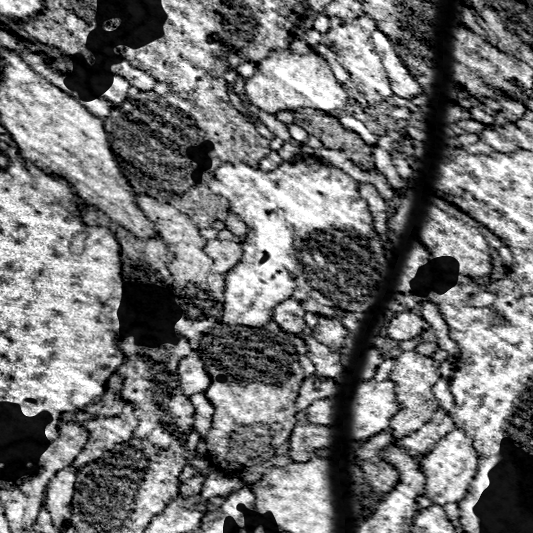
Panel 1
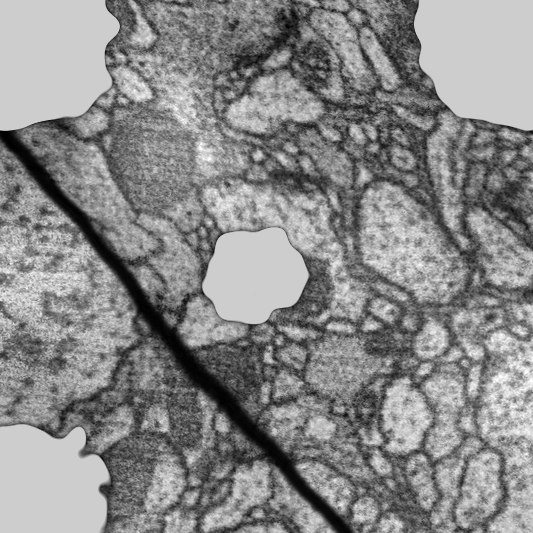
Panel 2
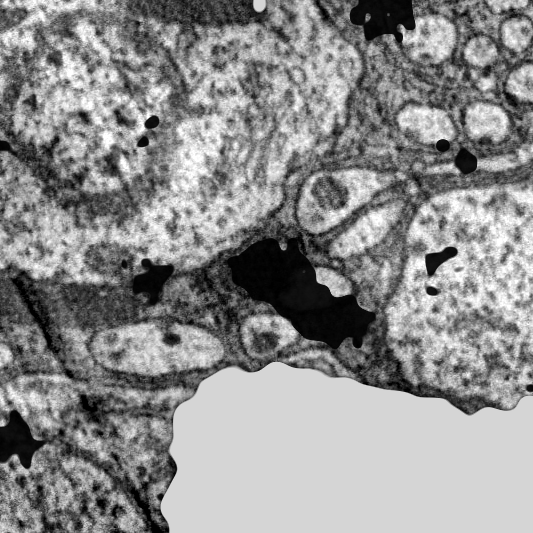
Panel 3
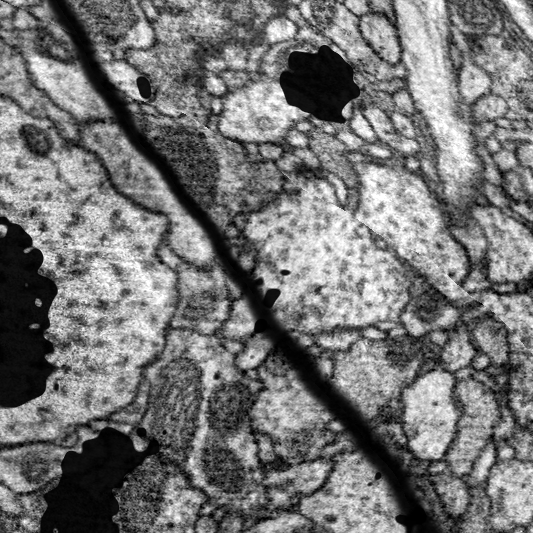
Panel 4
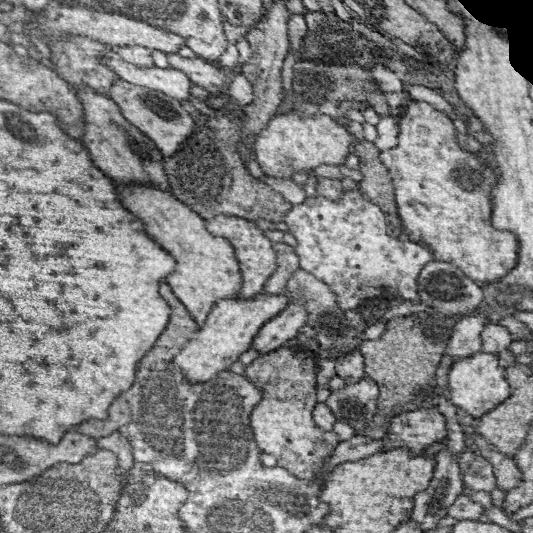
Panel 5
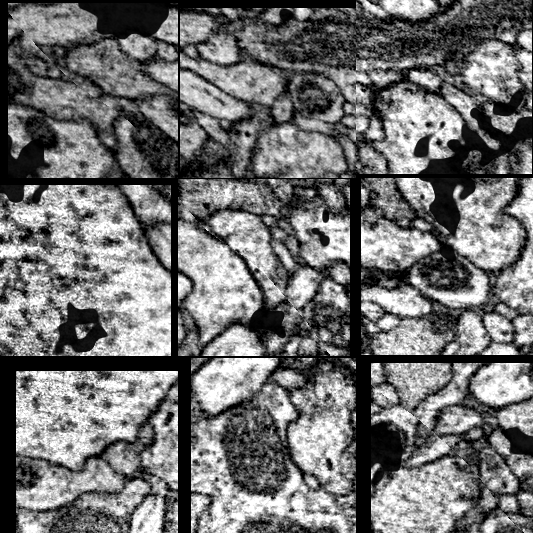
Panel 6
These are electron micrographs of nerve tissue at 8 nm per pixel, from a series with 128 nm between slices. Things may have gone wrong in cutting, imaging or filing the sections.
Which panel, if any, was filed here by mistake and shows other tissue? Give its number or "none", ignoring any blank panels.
3

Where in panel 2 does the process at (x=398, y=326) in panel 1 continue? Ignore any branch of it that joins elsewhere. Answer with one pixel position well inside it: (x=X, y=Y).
(x=433, y=340)

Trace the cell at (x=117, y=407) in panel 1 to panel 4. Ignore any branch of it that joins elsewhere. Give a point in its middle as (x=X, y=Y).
(x=135, y=414)

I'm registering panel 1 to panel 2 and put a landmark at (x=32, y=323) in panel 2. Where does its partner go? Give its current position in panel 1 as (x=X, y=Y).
(x=30, y=333)

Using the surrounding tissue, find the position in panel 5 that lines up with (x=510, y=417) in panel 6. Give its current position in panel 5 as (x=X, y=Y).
(x=505, y=419)

